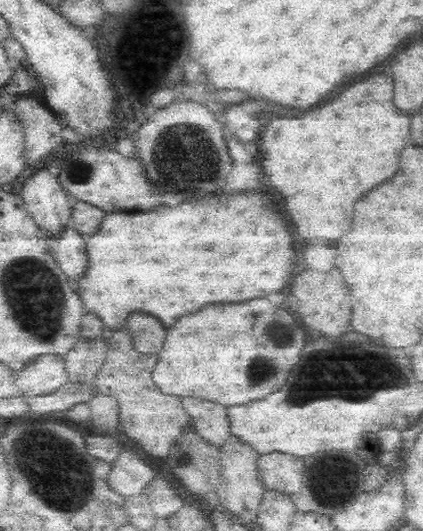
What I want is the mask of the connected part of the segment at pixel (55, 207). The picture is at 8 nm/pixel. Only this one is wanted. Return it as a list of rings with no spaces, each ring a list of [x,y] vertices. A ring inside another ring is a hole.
[[[42,167],[35,171],[26,172],[18,180],[16,192],[24,199],[27,209],[41,229],[58,232],[60,228],[69,225],[73,199],[67,188],[63,186],[61,176],[59,176],[59,173],[56,170],[50,171],[48,167]]]

